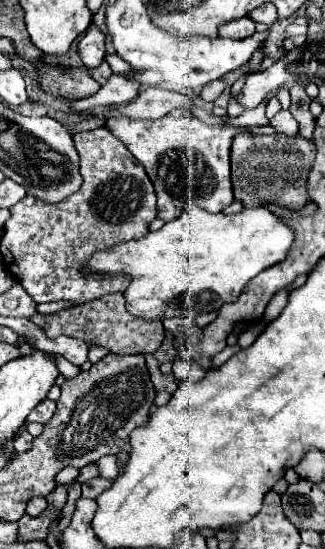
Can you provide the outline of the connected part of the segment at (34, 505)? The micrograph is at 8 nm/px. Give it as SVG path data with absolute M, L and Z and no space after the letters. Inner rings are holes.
M33 497L33 499L27 503L27 513L29 513L31 517L39 517L45 509L47 509L45 497Z

